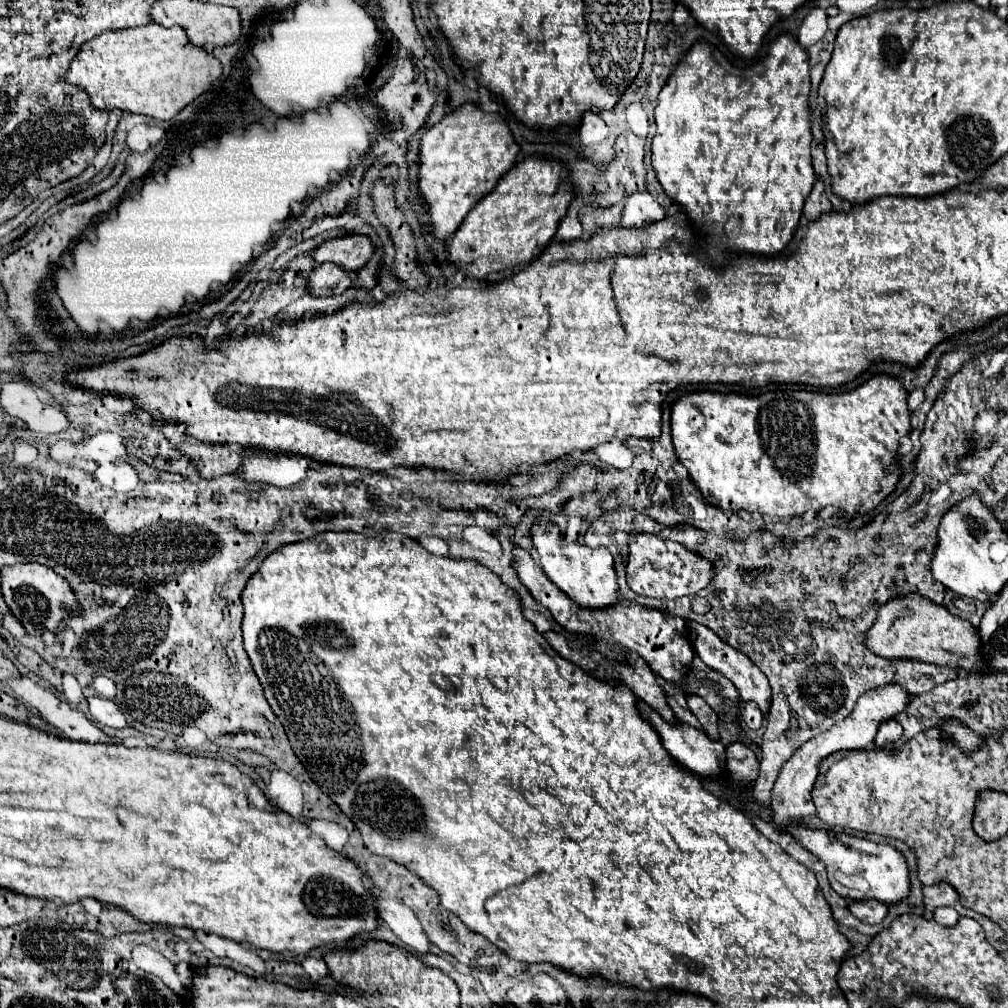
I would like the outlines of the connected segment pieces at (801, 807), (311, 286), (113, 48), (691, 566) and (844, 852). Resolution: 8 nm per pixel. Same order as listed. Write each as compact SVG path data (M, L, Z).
M898 683L872 689L856 701L852 713L844 721L832 725L832 729L828 729L828 731L812 737L812 741L806 741L804 745L800 745L800 749L796 749L796 753L792 753L792 757L782 765L780 775L772 789L772 811L774 811L774 821L776 821L778 829L784 831L784 827L788 827L790 823L804 821L806 817L816 815L810 791L818 777L818 767L828 755L842 751L842 749L872 749L878 725L882 721L892 719L896 713L904 711L910 705L910 701L912 701L912 695Z
M322 263L312 269L308 277L308 293L312 297L340 295L352 285L350 275L334 263Z
M148 23L140 27L108 29L80 45L78 55L64 73L64 81L84 89L94 109L120 109L154 119L172 119L204 93L220 73L220 61L188 43L184 29Z
M636 533L630 537L630 543L630 557L626 565L628 587L638 595L656 599L678 599L684 595L696 595L710 583L714 575L714 567L710 561L702 559L696 553L690 553L686 547L674 541L664 541L658 535Z
M794 823L786 829L804 849L816 855L828 873L828 881L840 897L848 901L876 899L882 903L898 903L910 895L910 873L904 855L888 843L874 843L870 839L834 833L826 829L810 829L804 823Z

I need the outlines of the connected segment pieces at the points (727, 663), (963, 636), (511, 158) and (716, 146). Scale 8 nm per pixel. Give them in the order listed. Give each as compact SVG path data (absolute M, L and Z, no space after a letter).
M688 621L688 627L690 627L690 641L694 643L696 655L698 655L710 669L720 671L726 679L730 679L732 685L738 689L738 693L740 693L740 697L742 697L744 701L756 701L758 707L760 707L760 711L762 711L764 715L768 715L772 699L770 699L770 685L768 685L768 679L764 677L764 673L762 673L756 665L752 665L752 661L750 661L744 653L740 653L740 651L728 647L728 643L724 643L712 629L706 629L704 625L698 625L698 623L694 623L694 621Z
M916 593L896 597L880 607L878 619L868 631L866 645L872 653L888 659L918 659L954 669L984 671L984 655L980 639L976 637L976 627L968 619L952 615L944 605Z
M466 103L432 125L420 139L418 191L428 207L430 231L446 241L464 221L466 213L486 197L498 179L518 161L520 147L514 143L508 125L496 113L482 113Z
M792 35L770 43L768 55L748 69L730 65L708 43L696 43L678 63L658 95L656 135L652 141L652 167L666 195L682 207L696 225L704 249L718 263L726 265L732 253L768 255L782 253L790 243L816 173L810 157L810 67L808 55Z

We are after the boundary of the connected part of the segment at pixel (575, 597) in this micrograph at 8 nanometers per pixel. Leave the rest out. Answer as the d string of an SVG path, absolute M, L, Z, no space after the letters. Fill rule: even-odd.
M536 521L536 525L532 527L532 541L548 579L556 587L560 587L576 605L584 609L606 609L618 603L614 559L608 549L590 549L582 543L568 543L560 535L558 525L550 521Z

